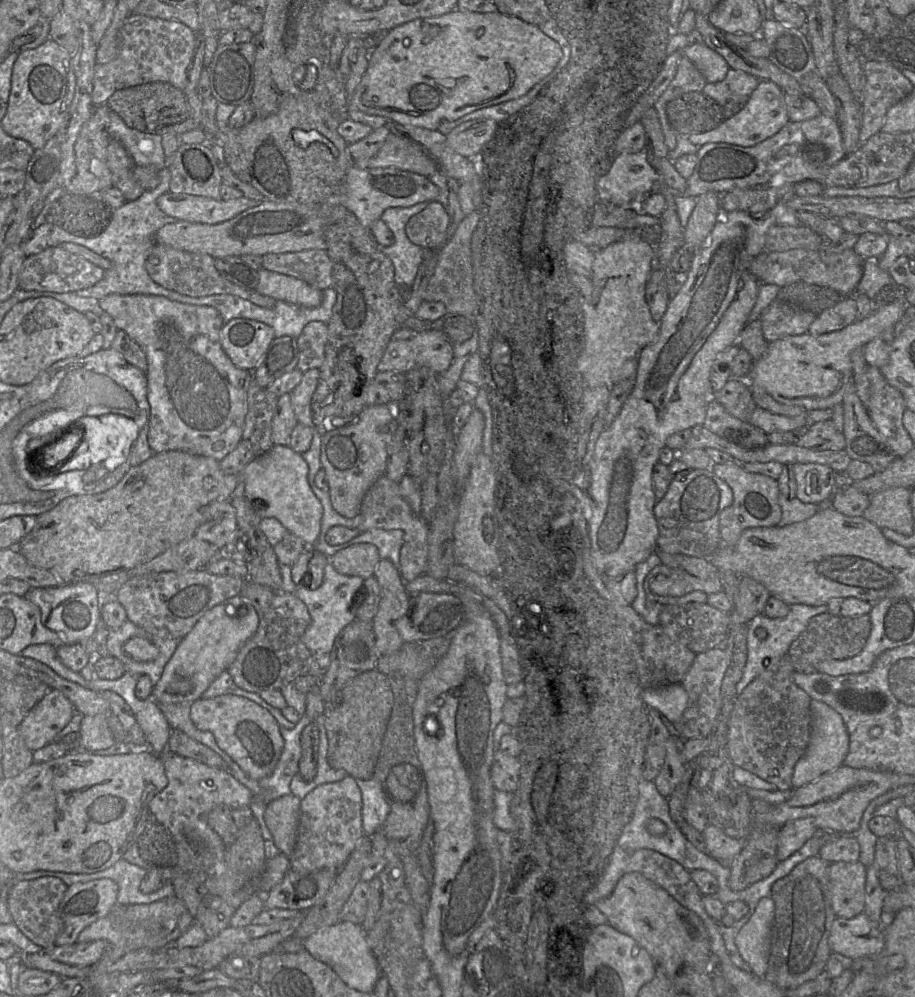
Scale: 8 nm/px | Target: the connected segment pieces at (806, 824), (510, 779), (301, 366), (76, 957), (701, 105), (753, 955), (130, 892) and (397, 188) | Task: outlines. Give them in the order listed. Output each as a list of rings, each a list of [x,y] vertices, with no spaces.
[[[812,817],[800,818],[787,822],[779,829],[777,860],[781,862],[796,851],[816,832],[815,821]]]
[[[495,749],[491,781],[495,789],[515,793],[519,785],[520,761],[500,749]]]
[[[308,323],[296,339],[299,351],[297,369],[303,373],[314,368],[320,369],[325,358],[327,339],[327,323]]]
[[[104,940],[92,942],[76,941],[72,944],[55,945],[45,948],[45,951],[52,959],[79,967],[91,967],[99,961],[107,948]]]
[[[702,92],[684,93],[671,100],[667,116],[676,136],[708,132],[725,121],[722,106]]]
[[[761,898],[751,918],[739,929],[735,937],[739,954],[757,977],[763,977],[767,971],[774,916],[773,899]]]
[[[119,859],[111,867],[94,873],[67,873],[50,870],[37,870],[28,873],[16,873],[15,881],[32,880],[44,876],[54,876],[61,879],[67,886],[77,882],[110,878],[118,885],[117,904],[150,904],[175,895],[171,882],[162,885],[156,891],[142,893],[140,884],[147,873],[146,868],[131,864],[125,859]]]
[[[352,165],[335,195],[334,201],[351,211],[362,226],[370,231],[374,221],[390,207],[408,207],[422,201],[437,199],[438,187],[425,175],[396,167],[359,168]]]

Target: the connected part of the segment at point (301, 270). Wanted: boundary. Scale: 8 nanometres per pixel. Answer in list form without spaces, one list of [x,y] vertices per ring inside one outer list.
[[[324,249],[265,254],[262,268],[292,276],[321,291],[333,283],[333,263]]]

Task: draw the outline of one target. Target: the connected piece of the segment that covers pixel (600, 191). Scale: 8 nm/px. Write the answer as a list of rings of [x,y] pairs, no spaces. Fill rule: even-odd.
[[[646,151],[615,154],[608,172],[596,182],[598,202],[630,207],[653,191],[666,190]]]

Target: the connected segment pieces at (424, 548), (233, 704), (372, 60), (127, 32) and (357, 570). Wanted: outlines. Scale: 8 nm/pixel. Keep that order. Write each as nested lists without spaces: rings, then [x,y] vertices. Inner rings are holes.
[[[385,474],[381,476],[367,491],[361,505],[362,523],[357,528],[342,525],[333,526],[326,534],[326,541],[330,545],[340,545],[349,542],[361,533],[371,529],[404,531],[404,542],[400,549],[399,571],[408,583],[426,574],[428,565],[428,534],[427,524],[418,514],[415,514],[409,503],[402,497],[400,484],[389,479]]]
[[[232,694],[199,698],[191,703],[190,718],[200,730],[211,732],[217,745],[250,778],[259,781],[274,770],[283,750],[280,725],[271,713],[255,702]]]
[[[456,8],[440,16],[417,18],[397,25],[383,33],[376,47],[370,52],[368,66],[356,86],[351,104],[366,113],[382,115],[401,124],[410,124],[435,130],[443,121],[454,121],[475,110],[518,99],[531,90],[540,80],[556,68],[562,57],[560,45],[544,34],[537,25],[529,24],[515,17],[500,12],[477,13]]]
[[[132,13],[120,29],[116,58],[95,66],[91,94],[93,105],[106,104],[117,90],[149,82],[166,82],[183,91],[187,69],[197,45],[197,34],[181,22]]]
[[[359,543],[338,551],[331,558],[335,570],[347,576],[359,576],[368,579],[380,562],[378,548],[371,543]]]

